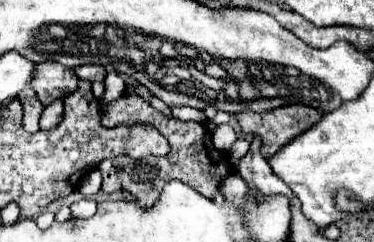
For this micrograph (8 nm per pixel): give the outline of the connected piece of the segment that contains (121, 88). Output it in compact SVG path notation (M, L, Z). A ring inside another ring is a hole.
M109 72L107 78L105 78L105 92L99 100L101 108L107 108L109 102L119 100L123 96L123 92L125 92L125 80L117 72Z

